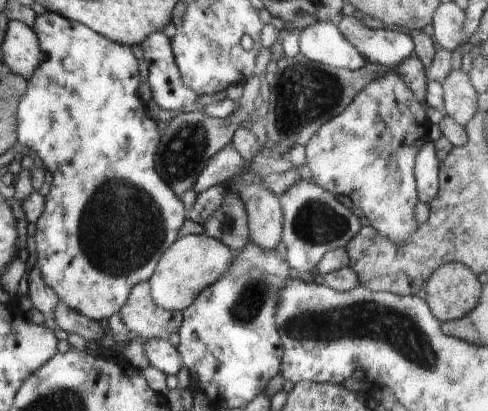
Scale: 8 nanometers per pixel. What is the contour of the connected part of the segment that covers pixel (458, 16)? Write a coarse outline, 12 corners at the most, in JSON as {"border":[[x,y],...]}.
{"border":[[454,1],[434,11],[431,34],[452,52],[462,40],[467,12]]}

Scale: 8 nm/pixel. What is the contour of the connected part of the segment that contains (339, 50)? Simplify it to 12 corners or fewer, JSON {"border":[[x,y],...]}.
{"border":[[335,23],[301,32],[308,60],[356,69],[366,60]]}

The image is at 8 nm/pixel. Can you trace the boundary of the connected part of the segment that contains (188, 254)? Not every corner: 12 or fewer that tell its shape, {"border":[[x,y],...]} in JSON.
{"border":[[205,233],[183,236],[150,277],[166,310],[188,309],[235,251]]}

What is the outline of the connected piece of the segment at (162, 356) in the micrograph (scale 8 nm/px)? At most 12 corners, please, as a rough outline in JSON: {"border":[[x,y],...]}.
{"border":[[144,340],[150,366],[178,374],[181,358],[170,341]]}

